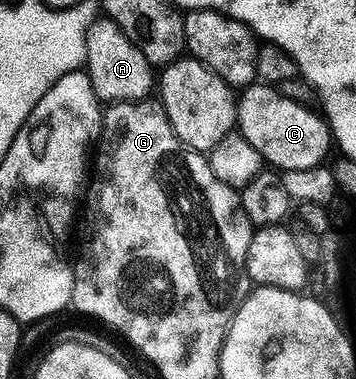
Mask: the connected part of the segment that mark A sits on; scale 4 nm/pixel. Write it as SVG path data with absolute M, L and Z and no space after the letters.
M100 16L93 24L89 24L89 32L85 36L85 52L87 61L85 69L93 84L93 92L100 103L141 102L152 93L157 82L157 74L149 60L145 60L145 52L125 36L125 32L113 19Z

